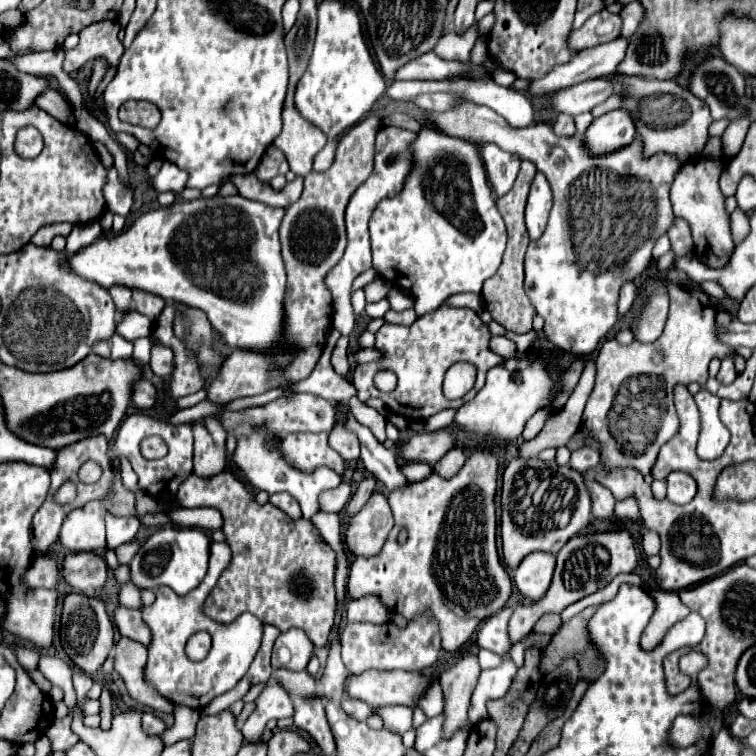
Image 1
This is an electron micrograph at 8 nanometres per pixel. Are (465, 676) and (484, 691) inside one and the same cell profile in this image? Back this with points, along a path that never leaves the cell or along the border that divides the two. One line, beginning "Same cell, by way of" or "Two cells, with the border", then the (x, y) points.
Two cells, with the border (470, 723), (467, 712), (469, 711), (471, 696), (473, 695), (474, 689), (478, 684), (481, 672), (483, 671)

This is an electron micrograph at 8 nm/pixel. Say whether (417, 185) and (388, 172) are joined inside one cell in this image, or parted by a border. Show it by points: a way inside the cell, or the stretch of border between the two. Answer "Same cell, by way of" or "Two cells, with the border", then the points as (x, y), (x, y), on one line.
Two cells, with the border (375, 210), (380, 201), (397, 197), (398, 193), (407, 183), (408, 177), (411, 176), (412, 171), (415, 169), (415, 159), (411, 146), (416, 141)

